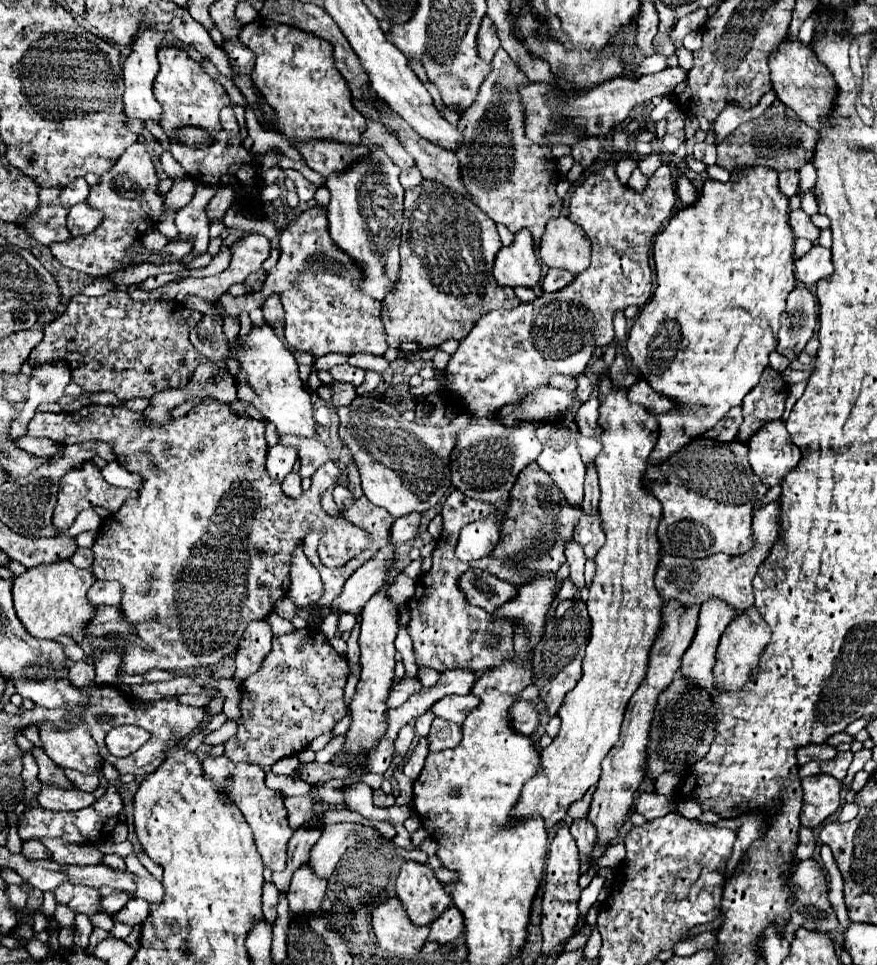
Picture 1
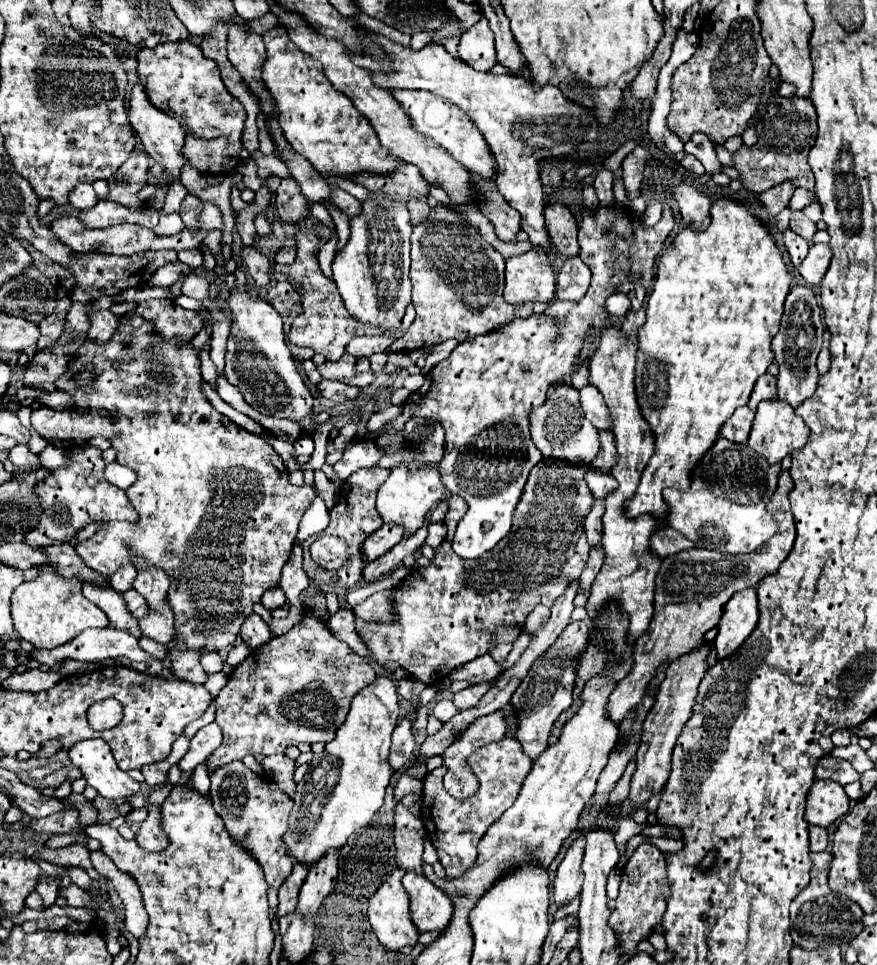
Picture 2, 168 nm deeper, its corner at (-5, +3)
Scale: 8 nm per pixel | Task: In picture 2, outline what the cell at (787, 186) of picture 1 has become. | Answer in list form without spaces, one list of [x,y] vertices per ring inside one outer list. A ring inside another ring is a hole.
[[[782,182],[782,184],[772,186],[764,194],[760,194],[760,202],[768,206],[770,216],[776,216],[776,214],[780,214],[782,208],[788,206],[792,194],[794,194],[794,184],[792,182]]]

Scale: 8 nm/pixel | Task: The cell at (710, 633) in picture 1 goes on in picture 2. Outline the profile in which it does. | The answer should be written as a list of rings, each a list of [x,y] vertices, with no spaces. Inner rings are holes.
[[[704,642],[700,648],[676,658],[670,664],[670,668],[666,672],[666,680],[662,682],[660,692],[656,696],[656,702],[644,720],[642,740],[640,740],[640,748],[636,752],[636,772],[634,772],[632,782],[630,782],[630,796],[628,798],[632,800],[632,804],[646,802],[652,794],[660,792],[664,788],[664,784],[668,782],[672,750],[676,746],[676,740],[678,740],[684,724],[692,716],[694,700],[698,696],[698,686],[710,668],[708,654],[710,654],[710,646],[708,646],[708,642]]]

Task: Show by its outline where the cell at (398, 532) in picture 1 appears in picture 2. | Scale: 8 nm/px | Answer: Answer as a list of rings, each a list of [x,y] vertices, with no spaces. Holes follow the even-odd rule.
[[[384,524],[378,528],[366,542],[364,542],[364,558],[376,560],[384,552],[388,552],[392,546],[396,546],[400,540],[404,540],[404,528],[398,524]]]

